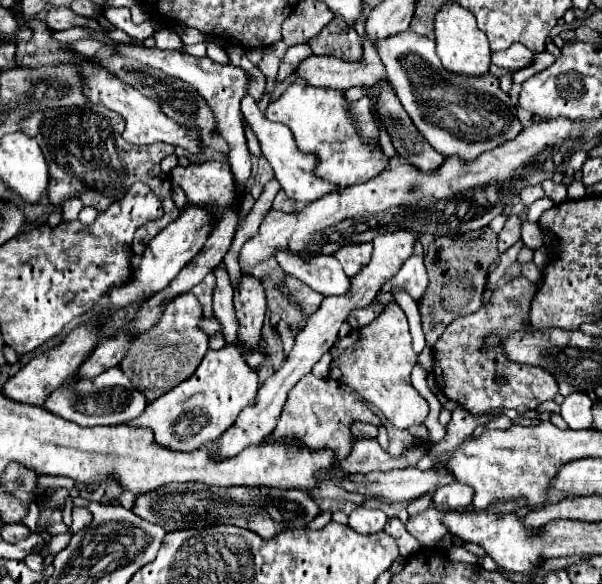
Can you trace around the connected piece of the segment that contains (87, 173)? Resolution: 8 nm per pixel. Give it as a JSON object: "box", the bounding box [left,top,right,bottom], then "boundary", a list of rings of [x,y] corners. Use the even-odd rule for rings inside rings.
{"box":[20,102,180,240],"boundary":[[[86,102],[82,106],[68,106],[64,110],[44,110],[30,114],[20,122],[20,130],[36,138],[40,150],[46,156],[50,168],[48,198],[52,206],[60,208],[66,200],[80,198],[84,206],[92,206],[102,212],[114,204],[118,196],[124,196],[134,182],[148,176],[148,186],[164,208],[164,216],[150,222],[148,240],[180,216],[180,210],[172,200],[172,180],[160,170],[160,160],[168,154],[174,154],[174,146],[164,142],[150,146],[134,146],[124,142],[124,118],[120,114]]]}

